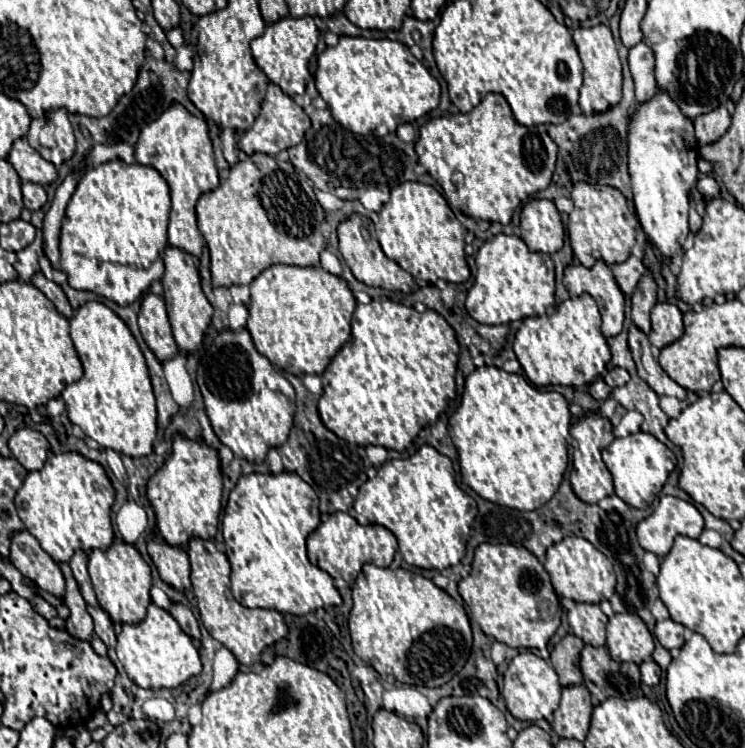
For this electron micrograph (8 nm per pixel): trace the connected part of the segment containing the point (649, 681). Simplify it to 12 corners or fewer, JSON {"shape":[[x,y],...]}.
{"shape":[[653,659],[641,663],[641,681],[657,685],[661,669]]}

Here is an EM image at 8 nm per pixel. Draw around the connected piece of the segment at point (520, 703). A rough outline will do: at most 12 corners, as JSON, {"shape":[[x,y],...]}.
{"shape":[[519,653],[503,699],[519,721],[547,719],[561,699],[555,669]]}

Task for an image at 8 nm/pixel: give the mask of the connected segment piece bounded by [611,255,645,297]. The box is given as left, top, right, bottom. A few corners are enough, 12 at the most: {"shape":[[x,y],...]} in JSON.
{"shape":[[641,259],[611,265],[621,291],[631,297],[645,271]]}

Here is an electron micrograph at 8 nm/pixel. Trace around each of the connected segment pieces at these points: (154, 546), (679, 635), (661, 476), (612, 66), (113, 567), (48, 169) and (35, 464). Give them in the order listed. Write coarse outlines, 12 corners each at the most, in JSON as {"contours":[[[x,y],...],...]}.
{"contours":[[[159,539],[147,551],[161,579],[177,591],[191,589],[185,549]],[[659,621],[655,637],[667,651],[685,643],[683,625]],[[651,433],[603,451],[615,493],[647,509],[677,465]],[[607,25],[575,29],[585,67],[581,111],[621,99],[623,73]],[[133,545],[89,553],[97,601],[113,623],[141,623],[151,569]],[[27,139],[13,143],[7,157],[21,181],[51,185],[53,163],[45,161]],[[27,427],[13,433],[9,449],[27,471],[49,455],[47,439]]]}

